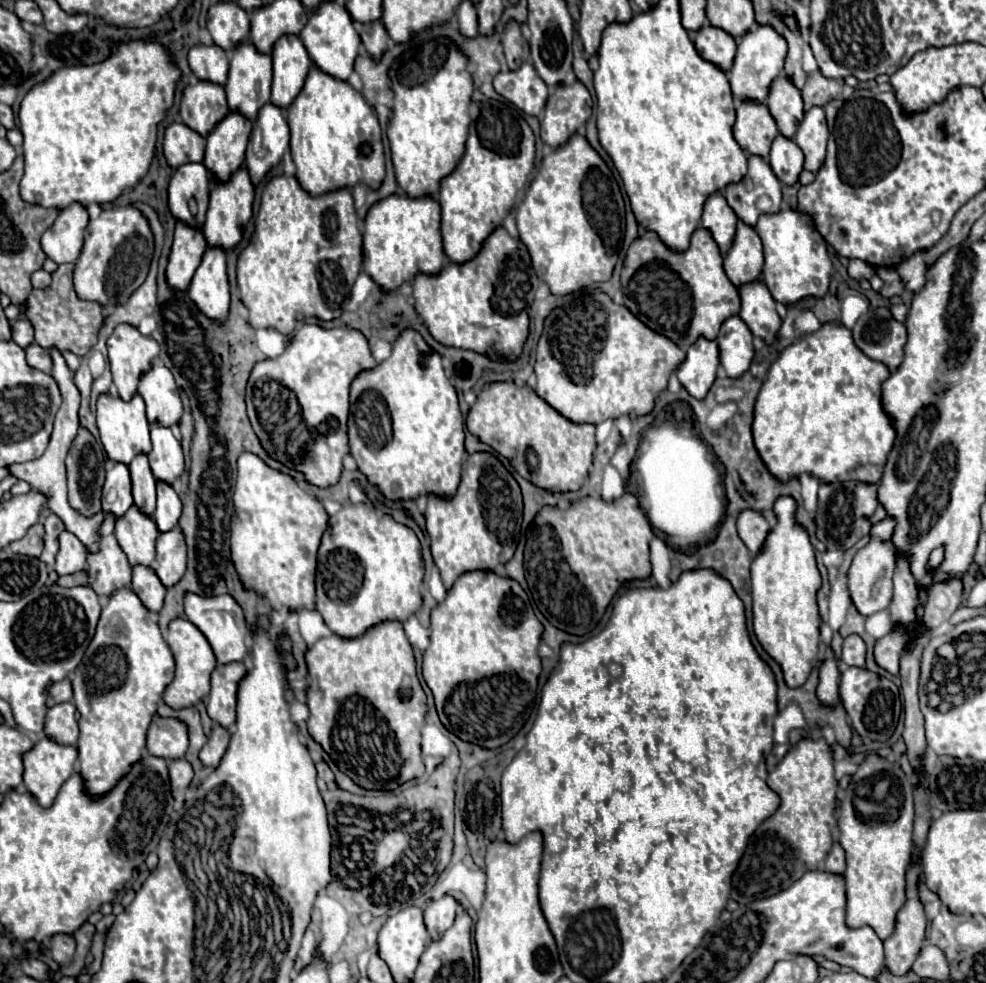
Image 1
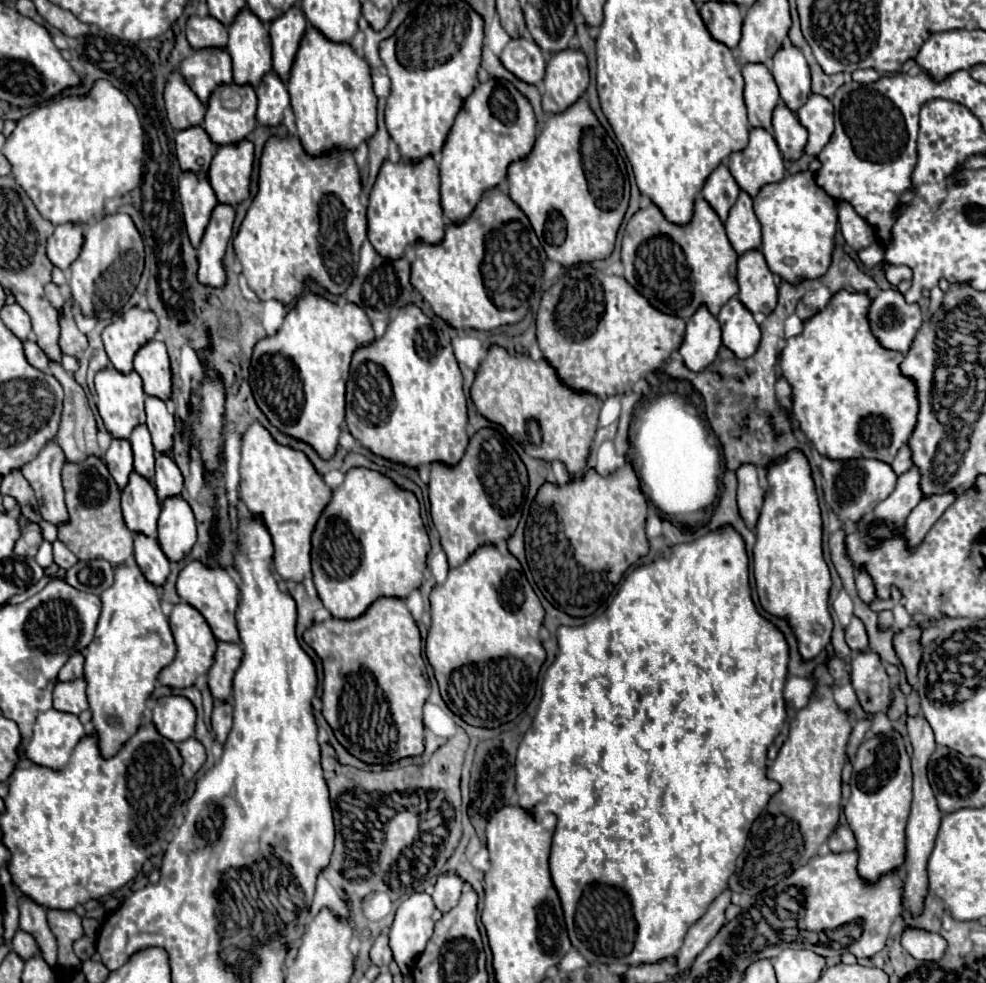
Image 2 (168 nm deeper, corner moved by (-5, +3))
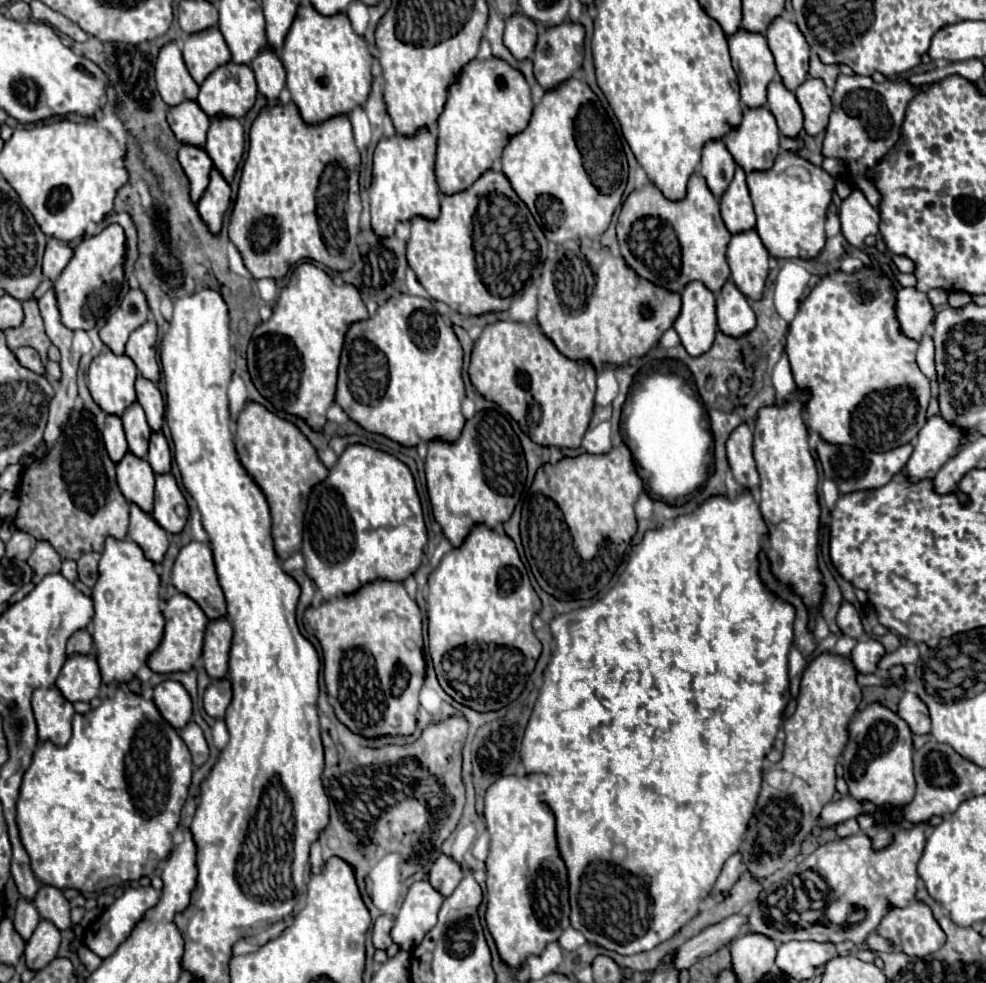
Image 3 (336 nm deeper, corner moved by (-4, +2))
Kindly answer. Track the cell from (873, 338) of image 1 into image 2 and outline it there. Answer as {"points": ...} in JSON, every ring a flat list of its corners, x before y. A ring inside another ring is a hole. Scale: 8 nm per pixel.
{"points":[[895,289,879,291,871,297,867,311,869,327,881,347,907,353,909,345,923,323,919,305,907,305]]}

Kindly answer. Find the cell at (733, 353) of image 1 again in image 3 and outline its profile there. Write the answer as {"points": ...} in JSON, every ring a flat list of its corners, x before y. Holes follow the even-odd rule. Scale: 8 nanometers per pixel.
{"points":[[726,280,726,284,716,294,716,316,718,328,728,336,738,338,756,326,756,316,748,298,736,288,732,280]]}

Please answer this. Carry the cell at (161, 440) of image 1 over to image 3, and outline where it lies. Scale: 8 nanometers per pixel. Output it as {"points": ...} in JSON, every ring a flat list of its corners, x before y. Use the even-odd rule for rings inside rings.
{"points":[[138,376,136,378,136,398,146,412,150,428,158,432,164,420,164,398,162,398,160,388,154,382,148,382,148,378]]}

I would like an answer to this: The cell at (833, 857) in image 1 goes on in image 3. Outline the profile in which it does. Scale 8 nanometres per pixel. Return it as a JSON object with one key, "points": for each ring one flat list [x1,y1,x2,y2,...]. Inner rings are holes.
{"points":[[850,818,850,820,844,820,836,826,836,834,838,836,852,836,852,834,858,834,860,832,860,826,858,826,858,820,856,818]]}

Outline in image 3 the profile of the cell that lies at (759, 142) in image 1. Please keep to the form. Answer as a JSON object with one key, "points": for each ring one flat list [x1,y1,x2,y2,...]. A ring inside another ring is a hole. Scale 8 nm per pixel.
{"points":[[740,28,728,36,732,66,740,78,740,98,746,108,766,104,766,88,776,78,776,66,764,34]]}

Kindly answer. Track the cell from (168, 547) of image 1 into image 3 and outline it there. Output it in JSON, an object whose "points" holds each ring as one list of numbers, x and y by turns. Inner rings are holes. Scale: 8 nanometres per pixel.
{"points":[[170,472,156,476,152,516,170,534,178,534,188,520,188,504]]}

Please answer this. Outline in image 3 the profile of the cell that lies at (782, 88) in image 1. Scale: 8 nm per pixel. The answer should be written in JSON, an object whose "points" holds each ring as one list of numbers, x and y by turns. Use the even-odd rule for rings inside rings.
{"points":[[780,14,770,22,766,38,784,86,794,92,808,78,810,46,804,34,794,20]]}

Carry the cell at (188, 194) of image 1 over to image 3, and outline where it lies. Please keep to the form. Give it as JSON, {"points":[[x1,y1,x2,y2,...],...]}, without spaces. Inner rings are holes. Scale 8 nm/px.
{"points":[[184,100,176,106,168,106,166,116,168,116,168,124,174,136,180,142,204,148,210,118,208,114,204,114,204,110,200,110,196,100]]}

